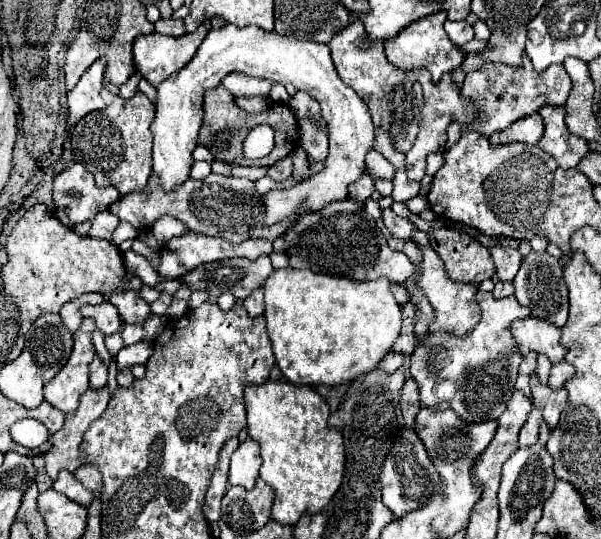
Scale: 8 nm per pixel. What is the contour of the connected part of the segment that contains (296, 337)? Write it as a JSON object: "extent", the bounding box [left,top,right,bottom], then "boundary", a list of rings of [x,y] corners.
{"extent":[263,267,401,385],"boundary":[[[287,267],[273,271],[263,289],[267,333],[273,345],[275,363],[281,369],[283,377],[293,385],[349,385],[359,375],[373,371],[399,337],[401,305],[391,293],[391,283],[383,277],[379,281],[365,283]]]}

